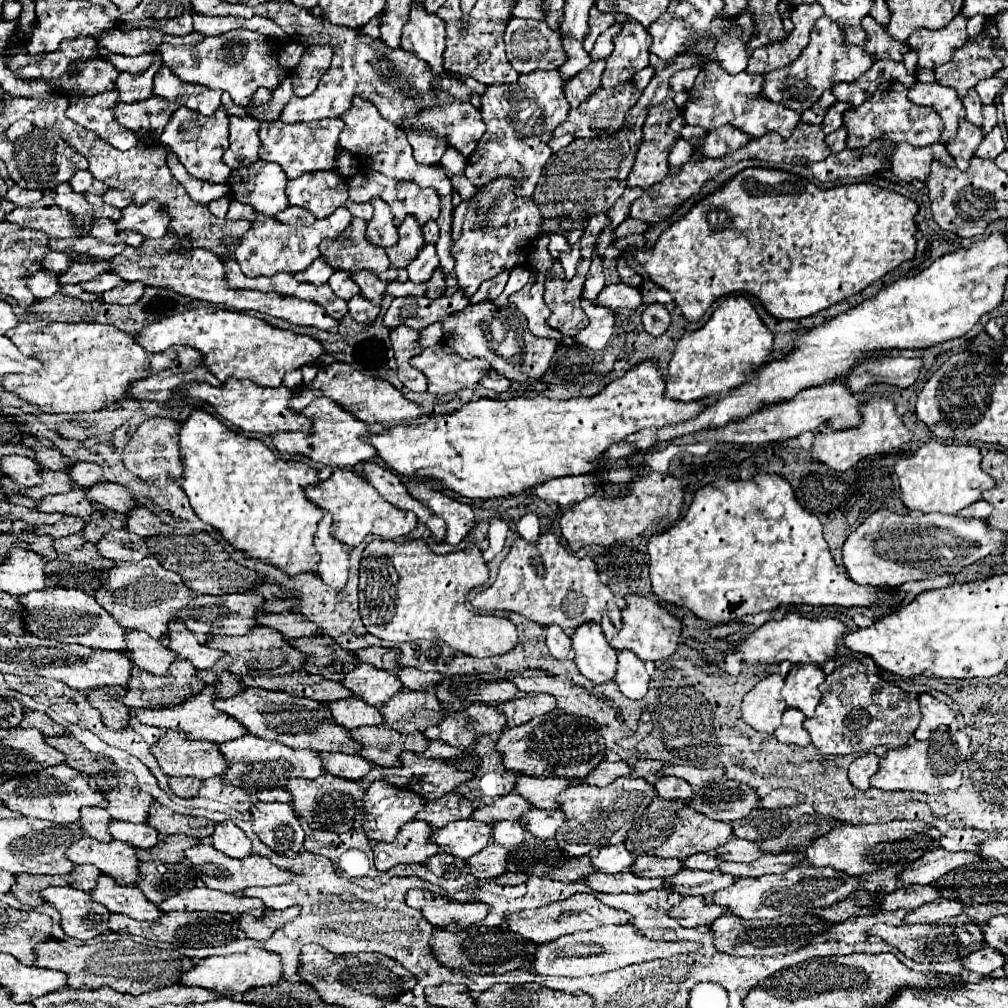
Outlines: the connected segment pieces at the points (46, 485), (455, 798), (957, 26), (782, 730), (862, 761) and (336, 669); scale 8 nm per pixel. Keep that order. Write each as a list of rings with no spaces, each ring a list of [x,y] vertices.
[[[43,470],[45,474],[45,482],[41,482],[41,486],[33,486],[33,488],[25,488],[23,494],[41,500],[43,496],[49,494],[63,494],[67,490],[73,488],[73,480],[69,478],[67,472],[53,472],[53,470]]]
[[[449,792],[439,800],[429,800],[425,804],[425,810],[417,814],[417,820],[425,820],[433,828],[443,828],[449,822],[471,818],[471,814],[475,812],[475,804],[475,800],[469,800],[457,792]]]
[[[957,14],[957,18],[953,18],[941,30],[925,30],[925,28],[915,30],[909,36],[907,46],[913,46],[913,50],[919,52],[917,66],[935,68],[947,62],[951,58],[951,52],[963,46],[963,42],[967,40],[965,24],[967,24],[967,18],[963,14]]]
[[[787,708],[783,712],[783,722],[781,726],[775,730],[775,738],[779,742],[787,742],[787,744],[797,744],[797,746],[807,746],[811,744],[809,732],[805,732],[803,728],[803,720],[805,714],[797,708]]]
[[[869,752],[869,754],[861,754],[859,758],[855,758],[849,766],[849,780],[853,786],[857,786],[859,790],[867,790],[869,788],[869,778],[877,772],[877,764],[879,764],[879,756]]]
[[[325,634],[297,638],[291,640],[291,644],[307,654],[307,672],[321,674],[333,682],[343,682],[347,672],[351,672],[359,664],[357,656],[351,650],[343,650],[333,638],[327,638]]]

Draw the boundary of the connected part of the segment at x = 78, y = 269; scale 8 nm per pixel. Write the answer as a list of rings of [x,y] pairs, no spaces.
[[[71,260],[69,262],[69,270],[57,274],[57,280],[59,280],[61,286],[79,284],[79,282],[89,280],[89,278],[101,274],[101,272],[107,272],[107,270],[109,270],[109,264],[101,264],[101,262],[97,262],[97,264],[81,264],[81,262],[73,262]]]

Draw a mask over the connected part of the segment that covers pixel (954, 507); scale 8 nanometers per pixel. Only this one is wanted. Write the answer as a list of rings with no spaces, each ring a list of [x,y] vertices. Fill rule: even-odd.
[[[927,442],[915,454],[901,458],[895,464],[895,474],[901,484],[901,498],[909,510],[921,512],[941,512],[957,514],[975,500],[981,500],[981,494],[995,486],[995,480],[981,470],[981,452],[971,444],[943,444]]]

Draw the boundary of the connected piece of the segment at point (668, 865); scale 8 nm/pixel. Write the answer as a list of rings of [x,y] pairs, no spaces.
[[[639,856],[637,862],[633,864],[633,874],[641,878],[673,878],[685,870],[681,858],[659,858],[659,856]]]

